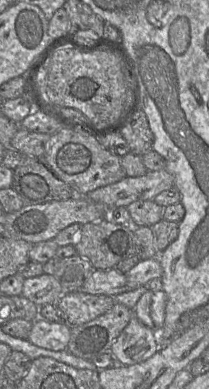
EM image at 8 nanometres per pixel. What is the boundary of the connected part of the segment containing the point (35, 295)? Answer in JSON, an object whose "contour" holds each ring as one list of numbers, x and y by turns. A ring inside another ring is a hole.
{"contour":[[42,273,40,276,26,278,23,283,22,295,38,307,56,304,63,294,63,288,54,275]]}

